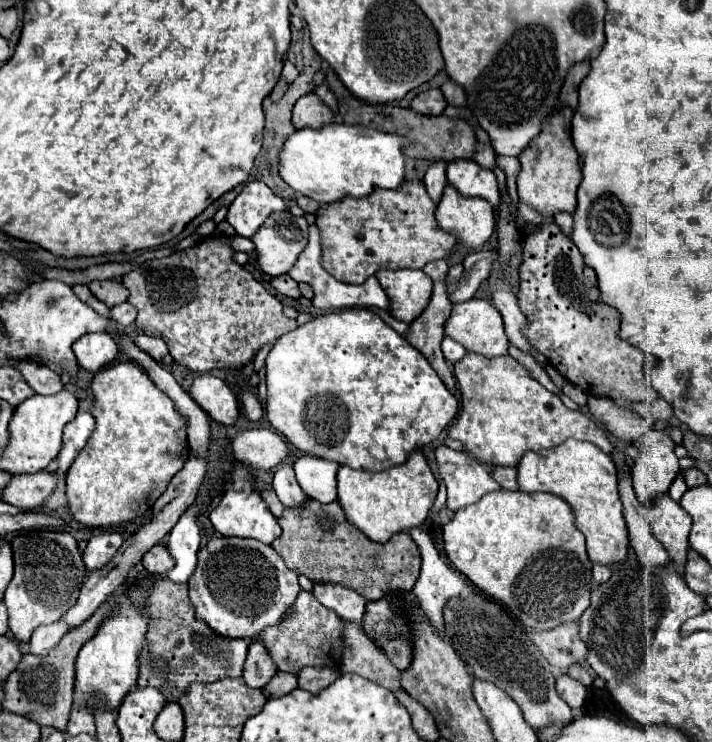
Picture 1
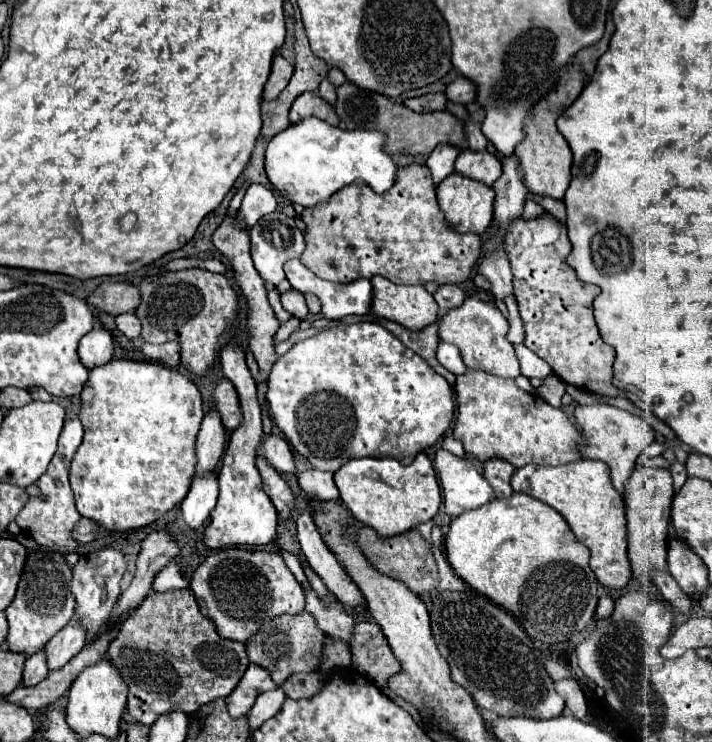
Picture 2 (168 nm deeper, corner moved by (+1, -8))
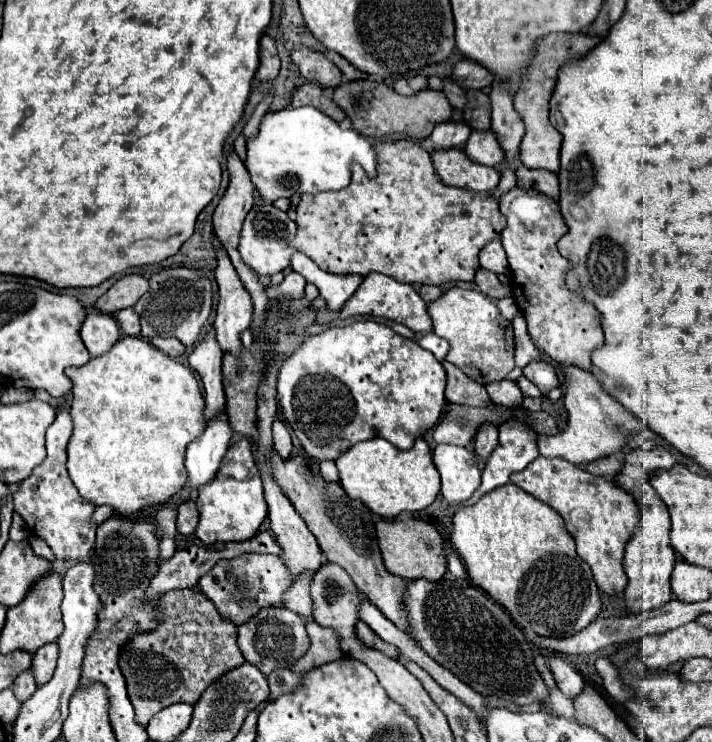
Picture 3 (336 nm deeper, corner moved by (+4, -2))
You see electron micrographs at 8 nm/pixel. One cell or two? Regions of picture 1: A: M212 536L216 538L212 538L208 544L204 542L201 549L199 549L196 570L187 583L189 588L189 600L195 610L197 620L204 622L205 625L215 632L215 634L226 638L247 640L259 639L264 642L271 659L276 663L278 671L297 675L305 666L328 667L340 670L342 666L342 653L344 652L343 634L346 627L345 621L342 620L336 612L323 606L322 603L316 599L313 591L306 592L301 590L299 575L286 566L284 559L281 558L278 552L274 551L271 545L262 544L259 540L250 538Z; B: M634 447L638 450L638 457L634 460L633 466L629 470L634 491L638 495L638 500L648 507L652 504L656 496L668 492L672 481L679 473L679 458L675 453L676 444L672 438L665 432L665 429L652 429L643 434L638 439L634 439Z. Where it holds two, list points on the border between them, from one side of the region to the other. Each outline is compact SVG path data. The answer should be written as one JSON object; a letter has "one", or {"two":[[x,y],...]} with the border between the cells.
{"A":{"two":[[301,590],[280,619],[268,625],[257,636],[258,638]]},"B":"one"}

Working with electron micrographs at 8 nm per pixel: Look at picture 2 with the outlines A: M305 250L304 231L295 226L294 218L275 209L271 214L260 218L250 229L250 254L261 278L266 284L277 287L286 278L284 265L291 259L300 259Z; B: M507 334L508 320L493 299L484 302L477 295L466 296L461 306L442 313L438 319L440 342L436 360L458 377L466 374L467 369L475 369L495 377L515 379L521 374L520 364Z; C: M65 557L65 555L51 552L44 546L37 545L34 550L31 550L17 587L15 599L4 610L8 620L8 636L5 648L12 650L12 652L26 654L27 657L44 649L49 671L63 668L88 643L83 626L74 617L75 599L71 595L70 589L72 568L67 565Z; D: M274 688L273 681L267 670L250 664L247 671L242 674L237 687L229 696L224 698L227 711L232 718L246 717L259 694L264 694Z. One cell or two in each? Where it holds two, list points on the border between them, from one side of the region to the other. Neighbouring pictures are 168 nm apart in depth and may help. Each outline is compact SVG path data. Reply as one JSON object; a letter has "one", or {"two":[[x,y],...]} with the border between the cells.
{"A":"one","B":{"two":[[440,341],[452,343],[458,349],[458,353],[467,368]]},"C":{"two":[[74,617],[44,644],[44,648]]},"D":"one"}

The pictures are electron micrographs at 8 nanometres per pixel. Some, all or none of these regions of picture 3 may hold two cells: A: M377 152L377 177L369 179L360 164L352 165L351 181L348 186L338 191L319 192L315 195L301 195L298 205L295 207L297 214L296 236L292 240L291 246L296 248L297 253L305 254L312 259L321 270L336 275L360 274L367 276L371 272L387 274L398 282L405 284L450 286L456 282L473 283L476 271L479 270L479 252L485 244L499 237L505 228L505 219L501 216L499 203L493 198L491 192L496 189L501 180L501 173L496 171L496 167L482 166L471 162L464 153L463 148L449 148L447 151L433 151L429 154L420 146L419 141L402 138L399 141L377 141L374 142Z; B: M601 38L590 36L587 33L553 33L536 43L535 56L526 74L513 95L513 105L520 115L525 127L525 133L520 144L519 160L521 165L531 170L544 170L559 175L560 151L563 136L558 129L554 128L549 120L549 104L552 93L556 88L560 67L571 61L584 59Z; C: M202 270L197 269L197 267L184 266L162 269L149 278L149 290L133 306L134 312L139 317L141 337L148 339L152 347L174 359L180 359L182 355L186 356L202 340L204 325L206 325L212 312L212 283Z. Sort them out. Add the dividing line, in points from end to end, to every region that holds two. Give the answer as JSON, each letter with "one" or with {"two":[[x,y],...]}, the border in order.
{"A":{"two":[[431,154],[430,158],[434,171],[446,185],[467,189],[472,192],[490,193]]},"B":"one","C":{"two":[[148,339],[155,336],[175,337],[189,350]]}}

